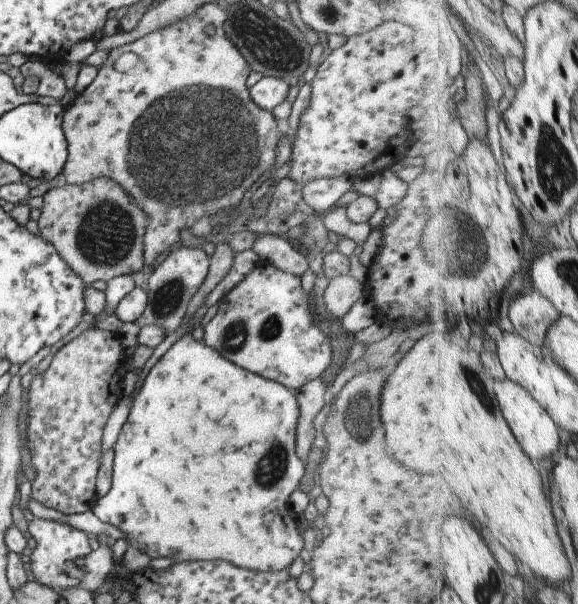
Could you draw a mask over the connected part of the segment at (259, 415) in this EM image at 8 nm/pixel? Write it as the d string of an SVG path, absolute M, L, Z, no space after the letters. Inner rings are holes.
M190 334L181 337L147 374L127 421L123 424L118 439L113 445L115 456L110 490L103 497L96 499L91 509L92 513L102 523L108 523L120 529L128 545L146 553L151 559L166 557L174 564L184 561L222 559L222 561L228 561L229 564L232 563L233 566L247 569L250 572L276 573L289 569L304 547L304 538L296 528L298 515L292 512L288 502L288 497L298 489L298 483L304 477L305 463L296 453L296 447L300 447L296 441L299 415L300 406L295 391L277 381L269 380L264 376L260 377L260 374L256 375L244 368L240 369L235 363L223 358L216 350L202 341L197 341Z

